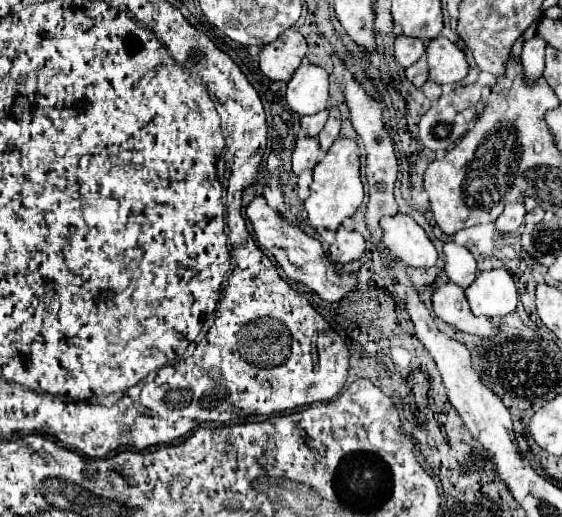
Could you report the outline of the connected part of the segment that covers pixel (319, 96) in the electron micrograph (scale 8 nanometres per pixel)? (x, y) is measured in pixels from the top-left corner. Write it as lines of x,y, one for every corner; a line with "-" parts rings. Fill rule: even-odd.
299,65
287,83
287,103
299,115
313,115
327,107
329,75
319,65

